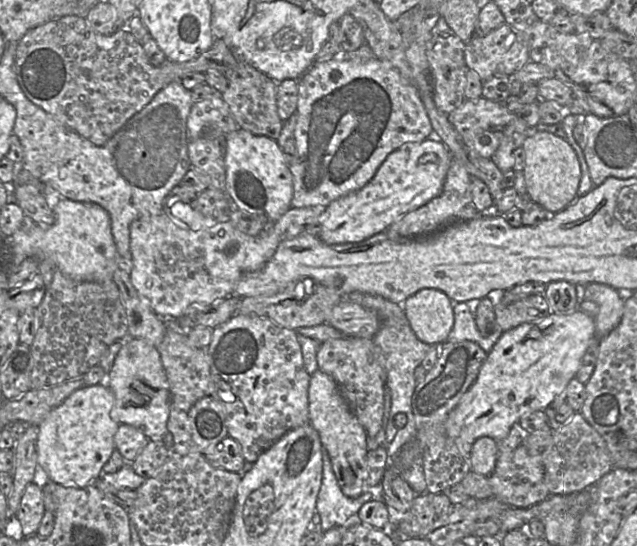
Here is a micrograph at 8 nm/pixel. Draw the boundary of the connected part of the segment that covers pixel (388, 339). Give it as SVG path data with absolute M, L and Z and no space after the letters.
M358 291L349 293L343 299L373 310L379 318L380 327L372 337L372 340L385 357L387 385L391 390L391 411L388 422L391 422L391 425L395 425L395 416L398 413L403 413L407 416L405 427L397 430L394 439L388 444L387 453L391 461L397 456L402 447L411 442L417 435L415 418L412 411L412 396L417 385L414 371L416 367L422 364L424 357L432 347L442 345L430 345L418 339L411 329L402 304Z

